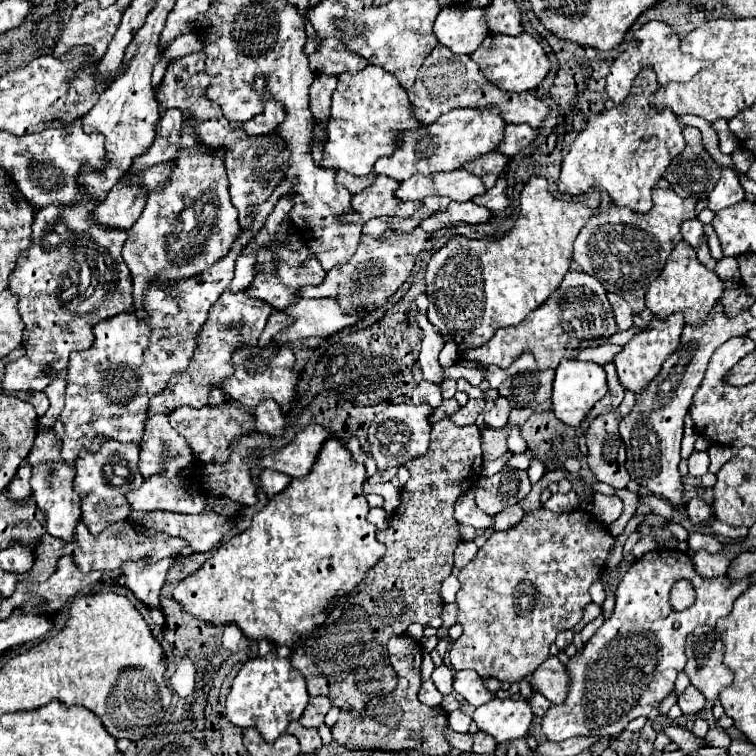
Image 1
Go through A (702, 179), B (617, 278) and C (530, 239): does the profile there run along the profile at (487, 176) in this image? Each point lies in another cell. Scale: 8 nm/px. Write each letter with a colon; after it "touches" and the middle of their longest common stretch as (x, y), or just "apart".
A: apart
B: apart
C: apart

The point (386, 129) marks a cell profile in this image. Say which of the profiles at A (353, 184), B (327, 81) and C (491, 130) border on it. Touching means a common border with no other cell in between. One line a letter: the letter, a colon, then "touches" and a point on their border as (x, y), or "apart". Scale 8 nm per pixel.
A: touches (351, 173)
B: touches (331, 99)
C: touches (398, 145)

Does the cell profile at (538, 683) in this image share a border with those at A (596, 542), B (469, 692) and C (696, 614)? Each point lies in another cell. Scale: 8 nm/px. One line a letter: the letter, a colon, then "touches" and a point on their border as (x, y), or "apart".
A: touches (539, 666)
B: apart
C: touches (568, 687)

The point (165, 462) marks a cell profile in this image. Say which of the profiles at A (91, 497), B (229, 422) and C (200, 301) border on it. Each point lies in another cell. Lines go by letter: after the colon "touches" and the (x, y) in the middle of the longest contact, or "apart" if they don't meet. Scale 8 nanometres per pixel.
A: touches (137, 464)
B: touches (182, 436)
C: touches (143, 431)

